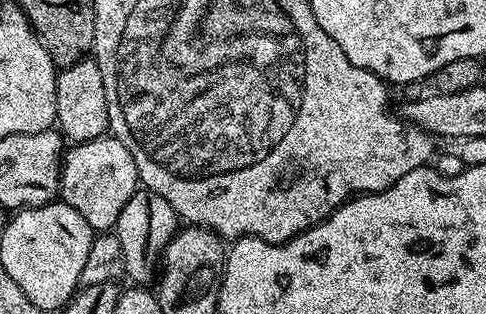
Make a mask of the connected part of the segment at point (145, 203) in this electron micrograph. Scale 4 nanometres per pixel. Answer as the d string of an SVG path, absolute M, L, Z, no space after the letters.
M146 188L135 191L134 196L121 208L121 216L113 228L113 233L121 240L121 250L125 260L124 275L135 284L151 284L156 281L161 266L163 250L169 244L177 229L177 215L169 200L161 200Z

